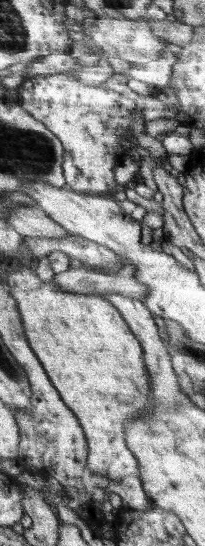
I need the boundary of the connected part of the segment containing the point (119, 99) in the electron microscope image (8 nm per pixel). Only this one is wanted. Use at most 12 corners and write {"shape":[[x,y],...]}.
{"shape":[[68,72],[27,78],[23,109],[64,143],[67,187],[117,187],[133,99]]}

